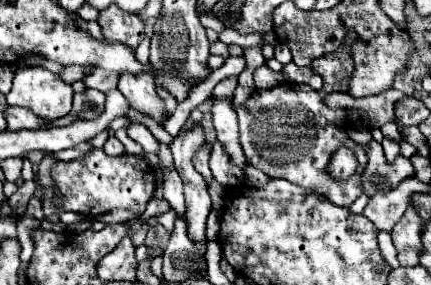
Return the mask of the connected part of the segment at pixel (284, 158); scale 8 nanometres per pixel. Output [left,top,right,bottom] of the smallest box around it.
[239,32,367,206]

